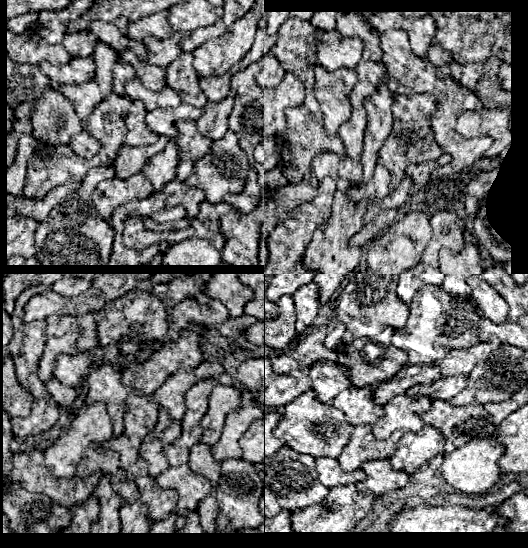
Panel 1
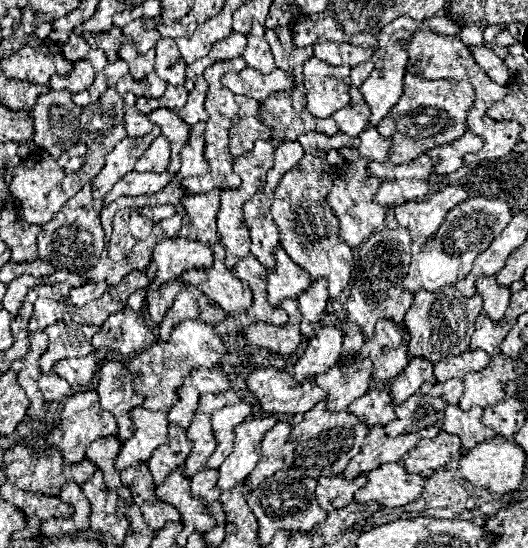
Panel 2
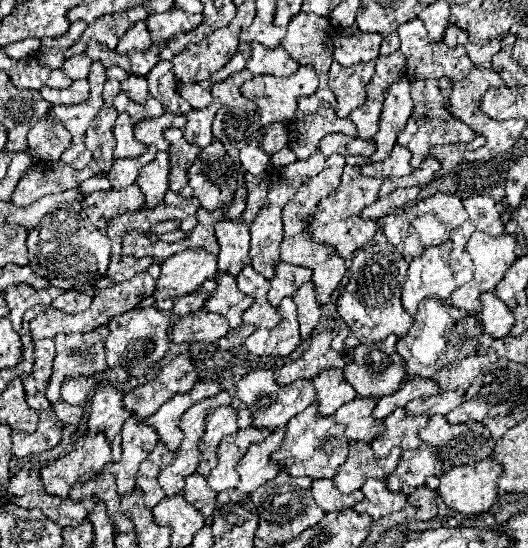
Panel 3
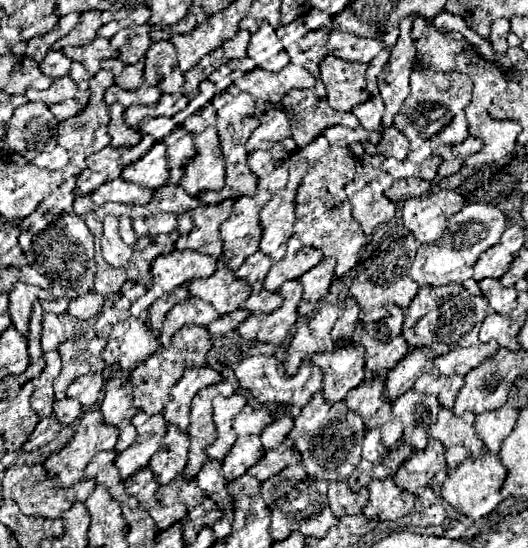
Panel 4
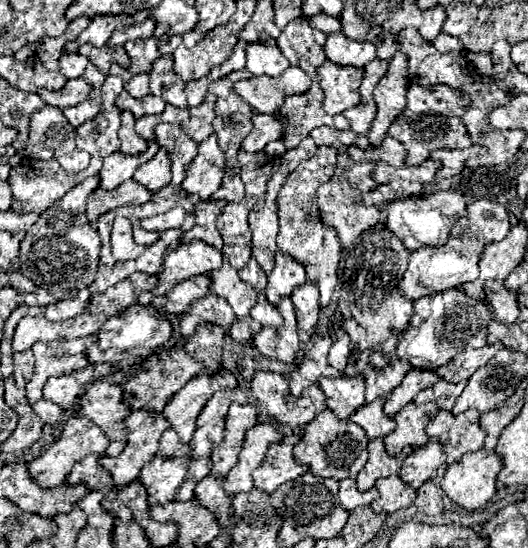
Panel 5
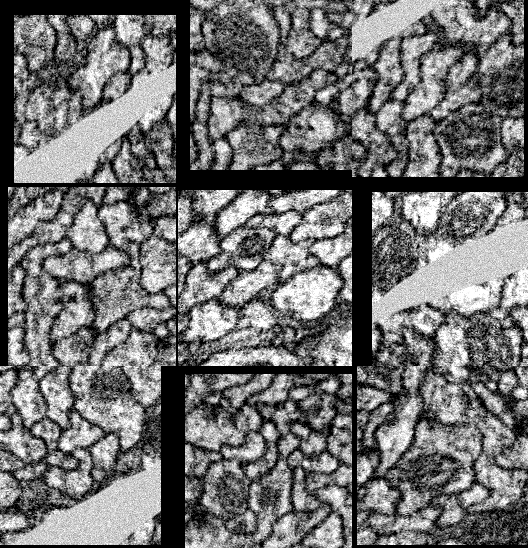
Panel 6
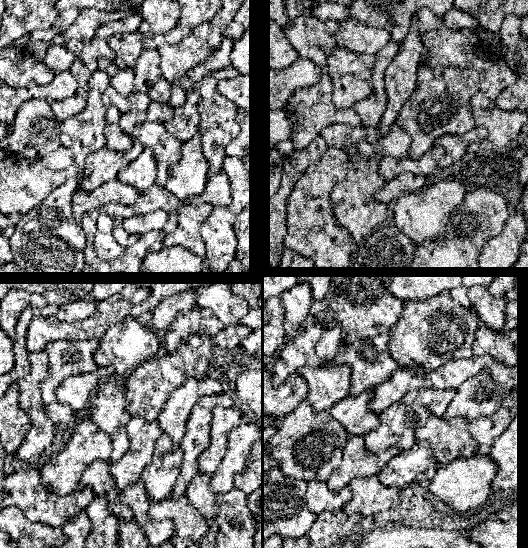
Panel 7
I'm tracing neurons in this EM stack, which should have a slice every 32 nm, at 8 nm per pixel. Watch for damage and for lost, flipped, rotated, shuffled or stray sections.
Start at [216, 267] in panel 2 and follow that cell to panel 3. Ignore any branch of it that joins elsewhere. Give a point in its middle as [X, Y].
[227, 300]

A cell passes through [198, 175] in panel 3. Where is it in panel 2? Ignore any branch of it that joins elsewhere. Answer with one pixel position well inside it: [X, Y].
[193, 163]

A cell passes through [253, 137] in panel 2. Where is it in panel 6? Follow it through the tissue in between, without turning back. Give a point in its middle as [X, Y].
[79, 312]

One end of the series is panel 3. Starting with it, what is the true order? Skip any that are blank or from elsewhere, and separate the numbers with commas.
3, 1, 5, 7, 4, 6, 2

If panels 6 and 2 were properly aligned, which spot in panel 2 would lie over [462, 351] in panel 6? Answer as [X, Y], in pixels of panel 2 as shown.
[425, 330]

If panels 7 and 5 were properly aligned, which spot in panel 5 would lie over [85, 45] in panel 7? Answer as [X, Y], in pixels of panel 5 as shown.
[98, 50]

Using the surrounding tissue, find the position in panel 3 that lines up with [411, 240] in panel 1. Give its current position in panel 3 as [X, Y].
[438, 219]

